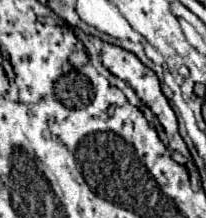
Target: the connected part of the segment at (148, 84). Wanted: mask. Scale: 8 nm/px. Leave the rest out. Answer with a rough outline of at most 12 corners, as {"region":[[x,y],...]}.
{"region":[[93,38],[101,66],[135,90],[169,146],[187,148],[157,74],[133,52]]}

